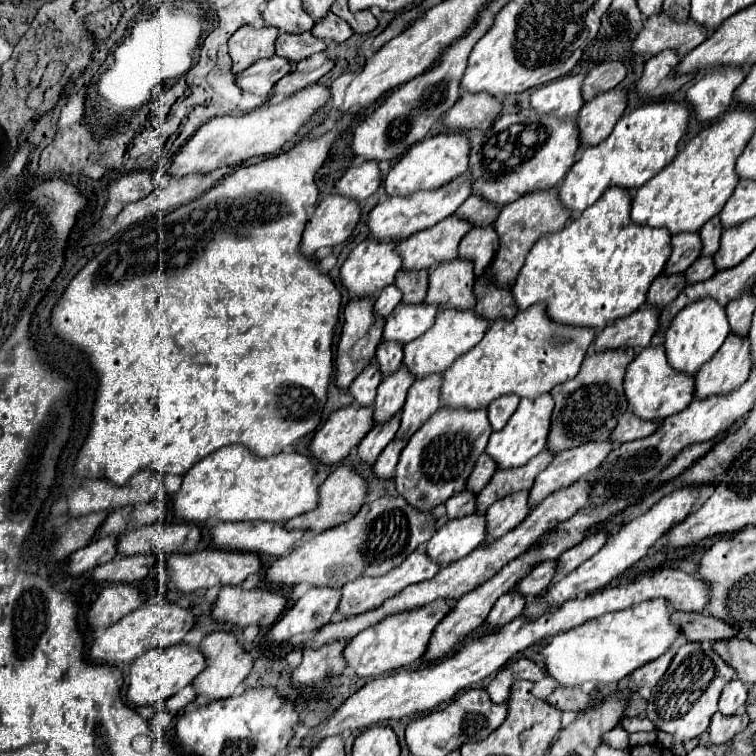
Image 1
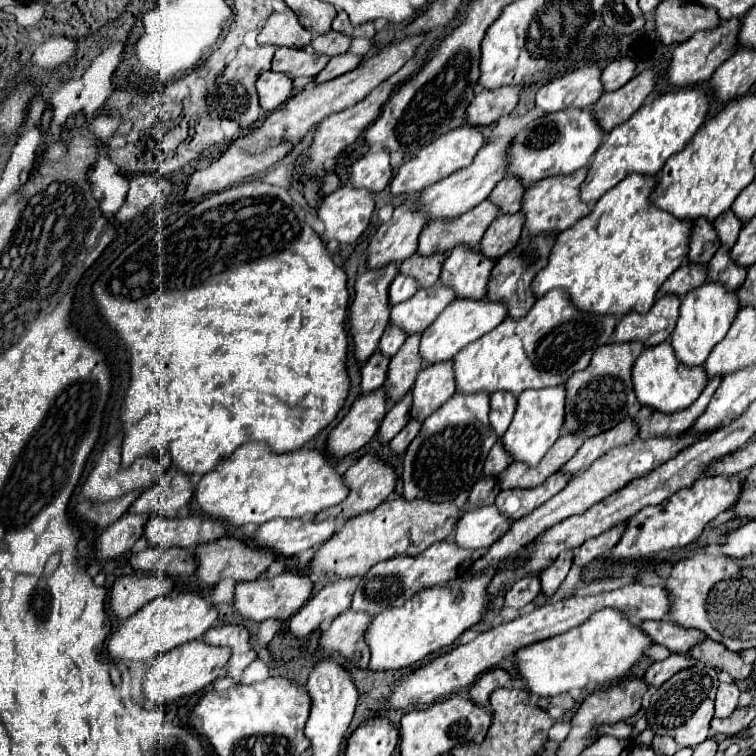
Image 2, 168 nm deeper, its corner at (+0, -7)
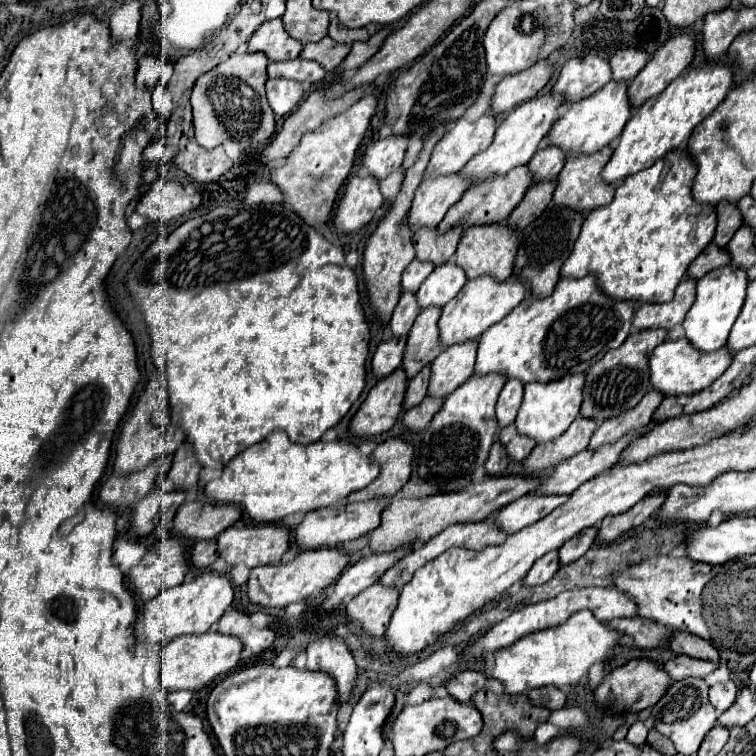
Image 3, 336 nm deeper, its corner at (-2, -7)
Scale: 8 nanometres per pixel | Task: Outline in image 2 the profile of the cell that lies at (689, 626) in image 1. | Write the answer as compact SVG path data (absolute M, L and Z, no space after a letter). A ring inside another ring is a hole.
M646 620L646 622L640 622L638 628L644 630L652 638L652 642L678 654L686 654L696 642L704 638L700 630L680 628L670 620Z

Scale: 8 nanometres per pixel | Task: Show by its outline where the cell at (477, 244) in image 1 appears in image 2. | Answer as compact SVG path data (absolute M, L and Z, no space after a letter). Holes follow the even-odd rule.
M516 212L516 214L498 214L496 220L486 230L482 242L480 242L482 252L486 256L490 256L490 258L504 256L518 242L522 226L524 226L524 214L522 212Z

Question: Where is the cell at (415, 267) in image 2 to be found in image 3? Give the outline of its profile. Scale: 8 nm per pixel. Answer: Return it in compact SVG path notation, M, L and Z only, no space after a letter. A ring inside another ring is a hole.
M436 228L418 230L412 236L416 258L420 262L432 262L434 266L440 266L454 256L460 236L462 236L462 228L452 228L446 234L440 234Z

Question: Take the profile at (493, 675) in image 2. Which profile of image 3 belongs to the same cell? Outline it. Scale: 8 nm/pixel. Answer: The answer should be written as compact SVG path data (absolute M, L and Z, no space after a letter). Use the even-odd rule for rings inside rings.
M464 670L446 682L446 690L450 692L450 696L468 704L468 702L472 702L472 696L488 684L488 680L490 678L484 672Z

